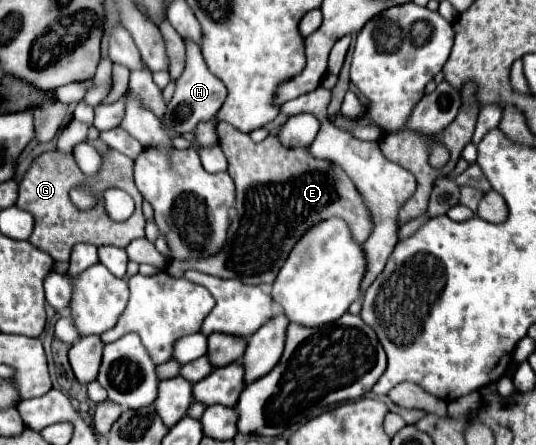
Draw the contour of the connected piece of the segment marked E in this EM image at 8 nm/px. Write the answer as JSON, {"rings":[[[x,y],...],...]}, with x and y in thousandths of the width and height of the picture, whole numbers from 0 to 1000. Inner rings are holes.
{"rings":[[[418,272],[407,281],[407,312],[425,353],[425,393],[440,411],[444,483],[433,492],[425,546],[414,569],[377,587],[317,587],[310,609],[321,622],[340,622],[347,604],[369,604],[414,627],[448,627],[459,640],[507,636],[549,555],[549,542],[556,542],[578,506],[608,488],[646,488],[664,542],[679,546],[694,524],[698,501],[690,470],[683,470],[675,438],[634,371],[590,357],[567,330],[530,330],[511,303],[496,308],[489,321],[474,321],[463,299]]]}

